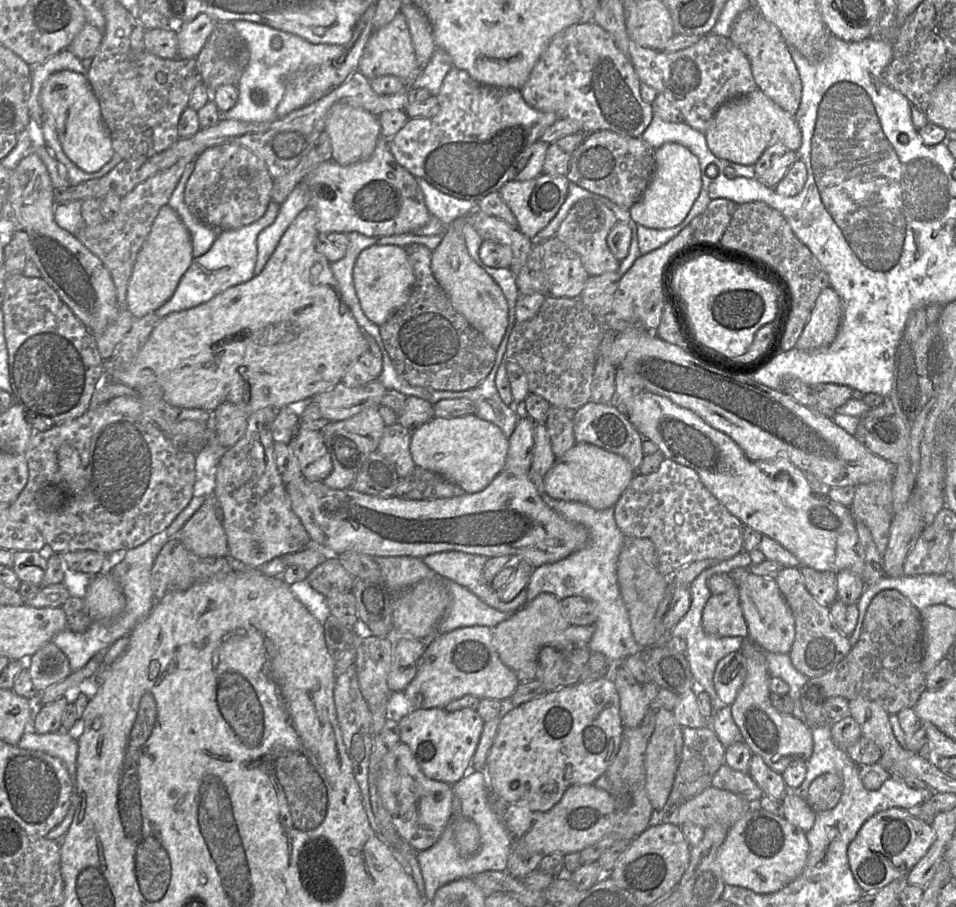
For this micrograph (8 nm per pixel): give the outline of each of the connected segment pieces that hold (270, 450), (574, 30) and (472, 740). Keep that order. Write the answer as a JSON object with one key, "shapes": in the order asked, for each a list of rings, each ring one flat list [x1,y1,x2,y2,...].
{"shapes":[[[263,408,248,418,242,438,224,450,219,461,214,495,223,510,223,528,227,536,228,556,251,568,306,548,310,537,291,508,290,499,274,458,273,408]],[[580,22,554,36,520,91,530,107,541,112,554,113,558,119,577,122,581,127,581,133,608,130,619,135,638,138,650,125,654,115,652,105,641,97,641,84,629,57,618,49,612,37,594,22]],[[443,708,414,709,398,723,401,742,405,743,414,755,424,775,430,779,453,785,471,769,471,763,478,746,484,721,479,714,471,709,447,712]]]}

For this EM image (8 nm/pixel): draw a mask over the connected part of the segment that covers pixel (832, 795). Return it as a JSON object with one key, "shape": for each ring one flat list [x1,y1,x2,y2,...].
{"shape":[[824,773,809,786,806,802,817,814,833,809,842,795,842,779,834,773]]}

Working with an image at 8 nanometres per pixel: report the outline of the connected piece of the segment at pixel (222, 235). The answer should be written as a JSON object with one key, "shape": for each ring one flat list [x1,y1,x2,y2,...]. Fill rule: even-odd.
{"shape":[[271,201,264,215,257,221,237,229,218,230,218,235,211,248,205,254,193,258,171,298,154,311,155,314,159,318,163,318,173,312,194,308,228,288,253,278,257,255,257,237,262,230,274,222,279,208,279,204]]}

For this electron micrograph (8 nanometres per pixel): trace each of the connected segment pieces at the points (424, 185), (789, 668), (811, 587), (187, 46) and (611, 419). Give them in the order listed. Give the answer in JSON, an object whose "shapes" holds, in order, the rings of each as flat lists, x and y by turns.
{"shapes":[[[416,178,416,181,423,193,429,213,445,227,448,227,456,218,466,216,477,209,477,202,457,199,444,194,421,178]],[[763,651,763,653,766,658,769,674,781,678,789,686,787,695,793,701,792,715,802,722,807,723,806,716,801,707,800,692,809,678,793,666,789,654,767,651]],[[803,565,799,570,806,589,818,602,829,606,837,599,836,573,818,571]],[[200,14,183,23,177,30,178,58,196,58,211,35,216,21,207,14]],[[589,401,576,410,574,416,574,438,577,443,588,443,618,454,625,458,637,473,644,458,643,437,629,421,627,415,614,401,612,404,600,404]]]}

